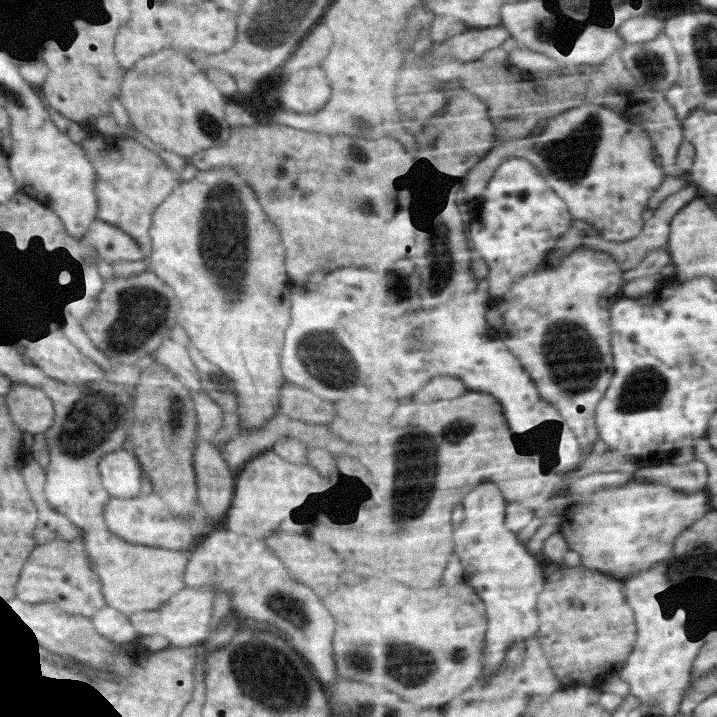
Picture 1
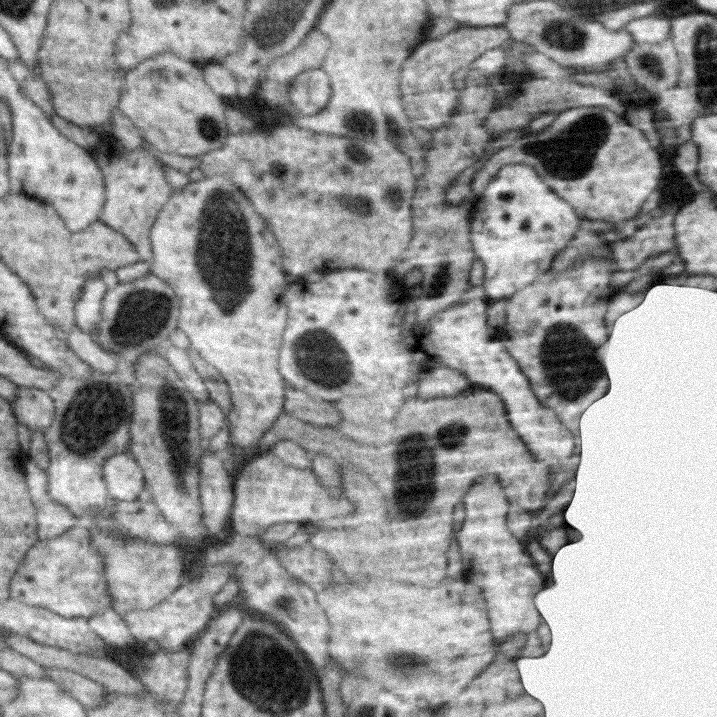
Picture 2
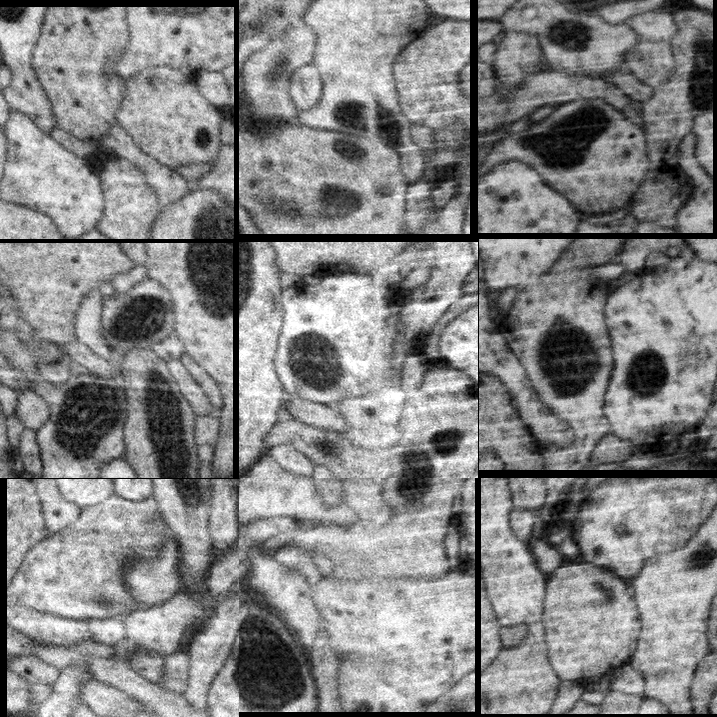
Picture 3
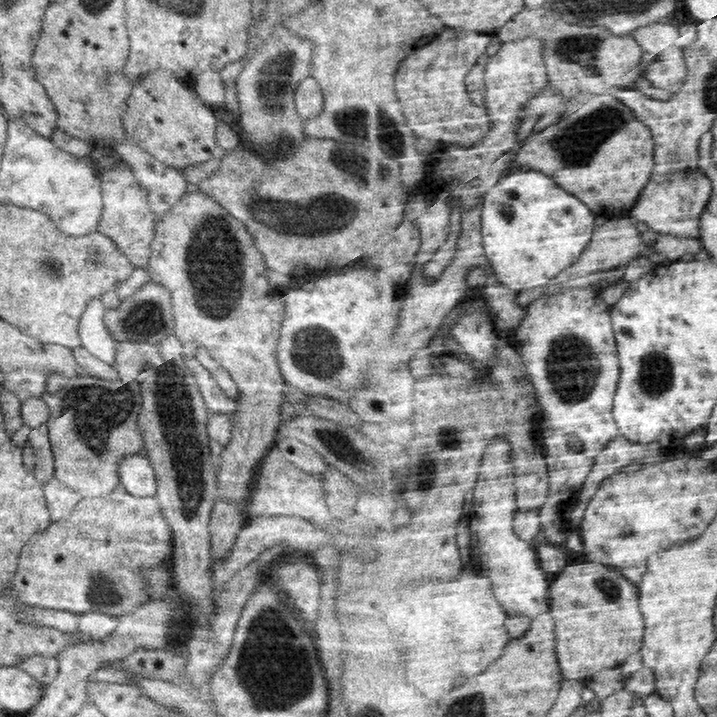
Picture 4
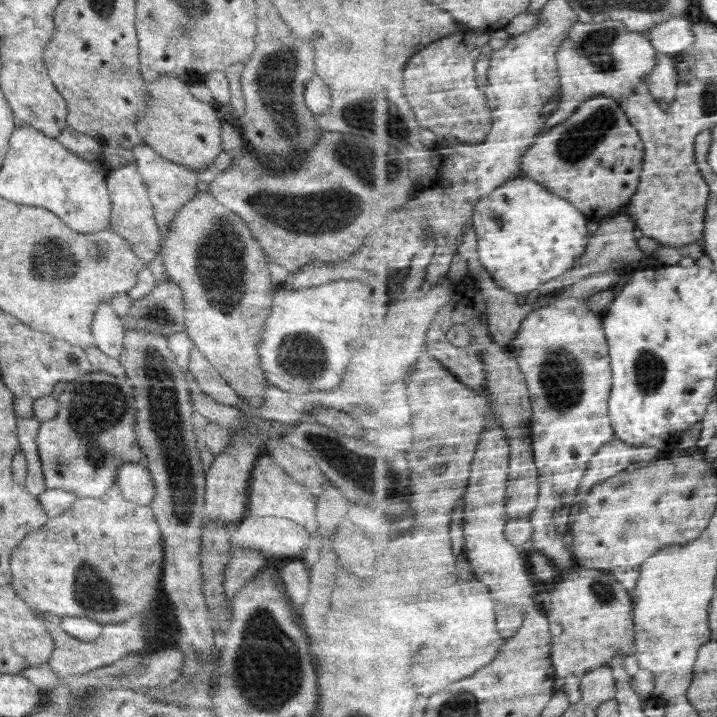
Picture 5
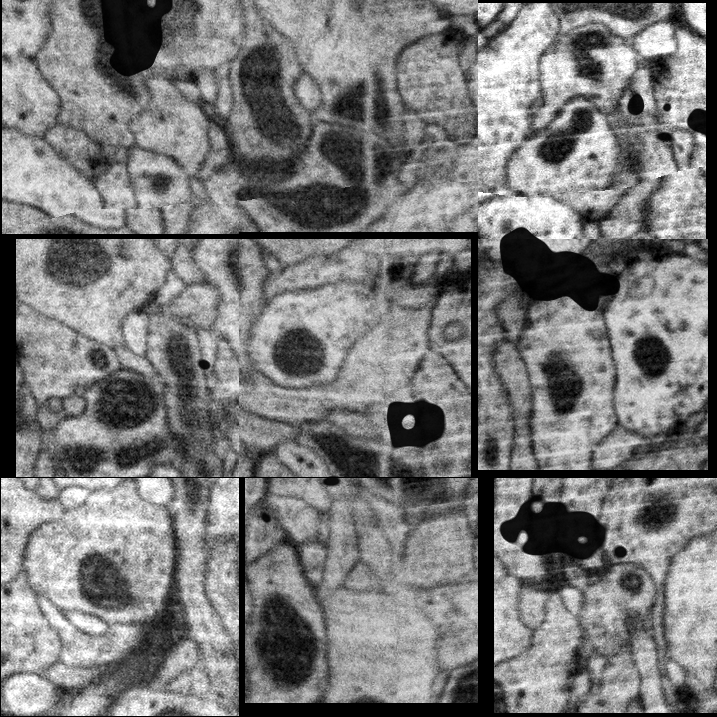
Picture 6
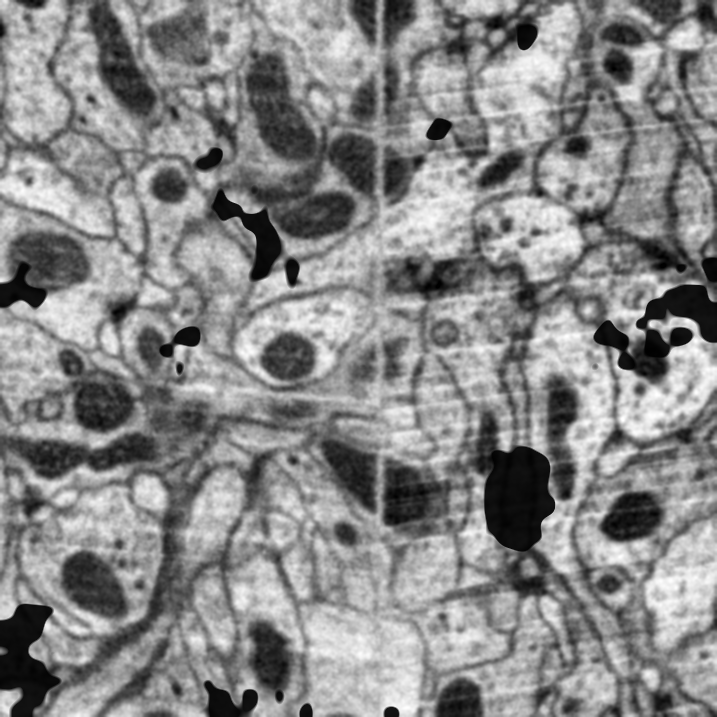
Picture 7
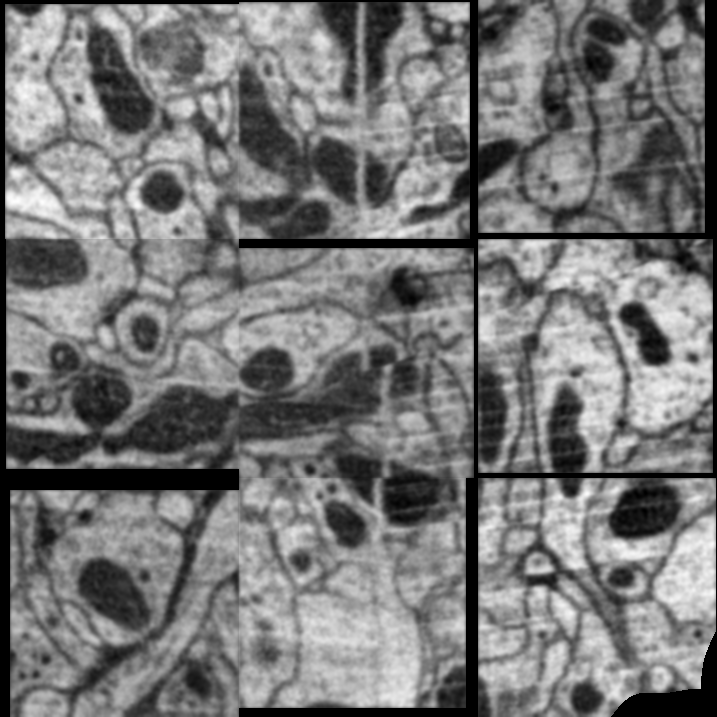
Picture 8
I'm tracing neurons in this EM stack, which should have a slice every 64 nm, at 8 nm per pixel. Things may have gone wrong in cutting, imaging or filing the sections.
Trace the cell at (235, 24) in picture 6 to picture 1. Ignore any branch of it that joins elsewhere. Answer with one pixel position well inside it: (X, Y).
(174, 8)

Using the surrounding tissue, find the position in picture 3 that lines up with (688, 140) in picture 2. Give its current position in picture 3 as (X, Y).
(683, 134)

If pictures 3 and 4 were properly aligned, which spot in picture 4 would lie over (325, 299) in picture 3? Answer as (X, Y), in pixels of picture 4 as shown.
(333, 291)

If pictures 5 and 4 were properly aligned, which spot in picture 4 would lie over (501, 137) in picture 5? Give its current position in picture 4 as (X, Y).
(494, 142)

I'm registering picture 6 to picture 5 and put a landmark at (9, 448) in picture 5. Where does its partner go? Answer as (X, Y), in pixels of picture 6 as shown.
(35, 445)

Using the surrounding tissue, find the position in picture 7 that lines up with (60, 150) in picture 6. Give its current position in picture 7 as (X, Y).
(70, 155)

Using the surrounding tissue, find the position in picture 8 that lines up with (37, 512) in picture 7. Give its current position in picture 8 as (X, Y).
(56, 520)

